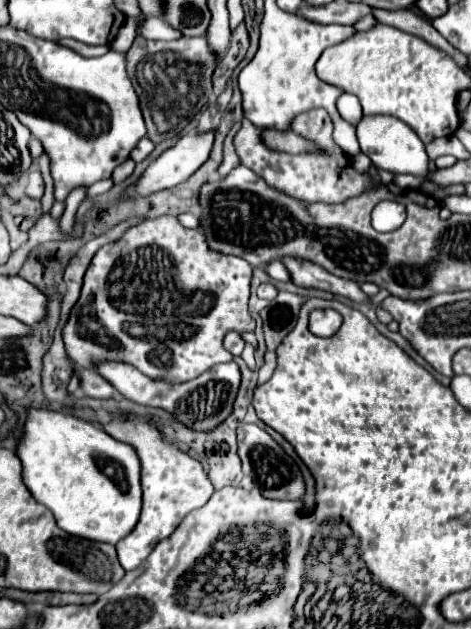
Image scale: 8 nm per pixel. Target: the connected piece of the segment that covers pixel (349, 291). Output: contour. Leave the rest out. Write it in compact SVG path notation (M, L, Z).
M284 259L282 263L288 267L288 271L292 275L292 283L296 283L298 287L322 289L322 291L346 297L354 303L370 303L368 295L362 293L358 283L354 283L350 279L340 279L336 275L330 275L322 267L318 267L314 263L306 263L302 259Z

